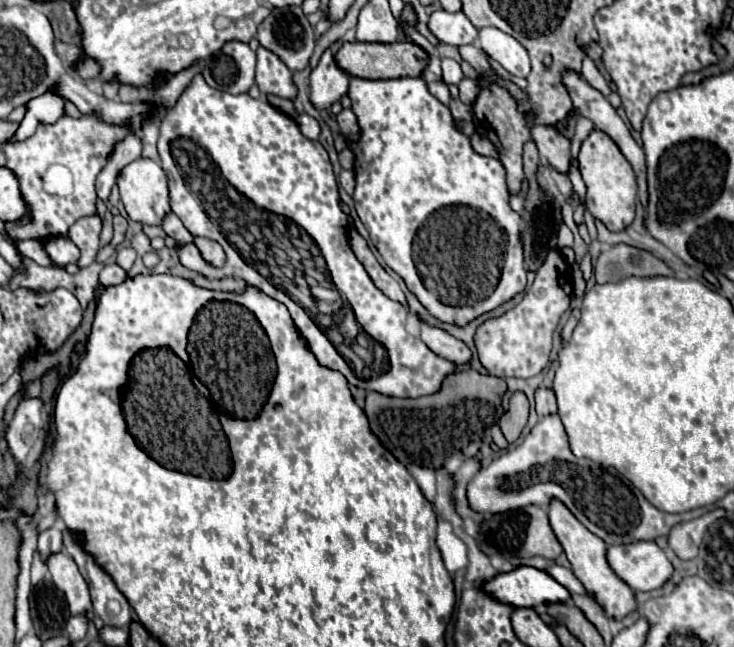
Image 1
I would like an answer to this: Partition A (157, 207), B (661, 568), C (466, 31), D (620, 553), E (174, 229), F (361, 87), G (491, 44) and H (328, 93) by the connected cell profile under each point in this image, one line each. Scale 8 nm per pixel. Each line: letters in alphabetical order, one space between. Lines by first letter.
A
B D
C
E
F
G
H

